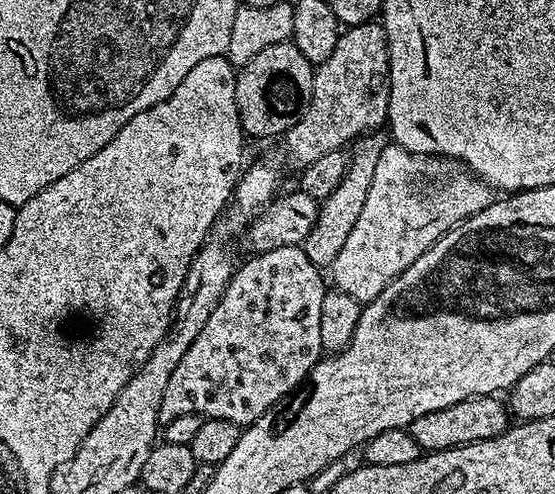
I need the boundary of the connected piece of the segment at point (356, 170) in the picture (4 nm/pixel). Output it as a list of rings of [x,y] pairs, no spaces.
[[[368,134],[363,137],[362,143],[364,145],[361,146],[360,153],[354,158],[351,157],[350,163],[347,165],[347,172],[341,182],[338,183],[337,188],[324,200],[319,201],[320,213],[302,245],[304,252],[310,258],[310,262],[314,262],[317,266],[332,265],[334,258],[338,258],[338,250],[342,250],[342,246],[346,243],[346,237],[350,235],[350,230],[354,230],[354,222],[358,222],[358,214],[362,214],[362,205],[366,202],[366,194],[370,194],[370,181],[374,178],[374,166],[378,166],[378,158],[385,147],[376,136],[379,135]]]

